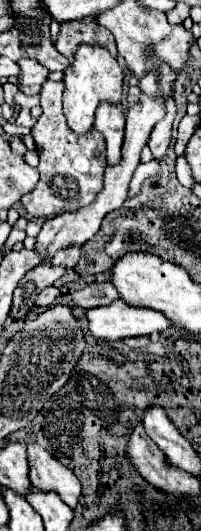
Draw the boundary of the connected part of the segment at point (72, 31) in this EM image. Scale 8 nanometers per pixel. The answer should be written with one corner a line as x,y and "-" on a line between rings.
95,17
61,23
61,31
59,31
59,37
55,43
55,49
61,55
73,57
75,51
79,49
79,45
83,45
83,43
105,47
113,57
117,57
115,37
111,37
111,33
107,29
103,29
103,25
99,25
95,21

